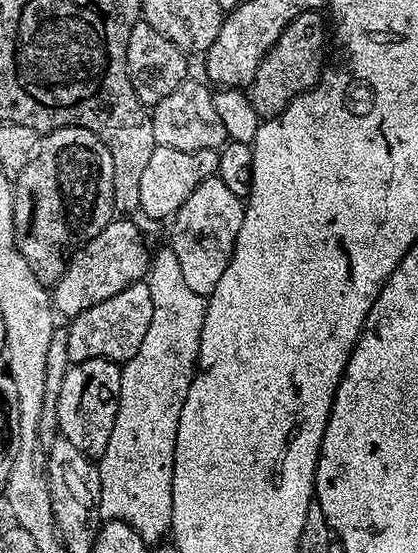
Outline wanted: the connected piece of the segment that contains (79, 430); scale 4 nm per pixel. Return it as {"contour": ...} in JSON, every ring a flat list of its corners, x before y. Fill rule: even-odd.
{"contour":[[102,357,100,359,88,359,71,364,68,375,64,375,64,383,60,386,60,395,58,396,59,434,66,437,68,443,80,447,80,451,84,451,84,455,91,459,102,457,108,447,108,439,112,435,112,423,116,423,121,374,122,370,115,362,106,361]]}

